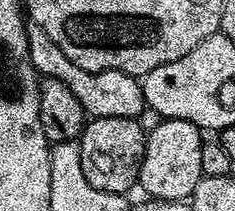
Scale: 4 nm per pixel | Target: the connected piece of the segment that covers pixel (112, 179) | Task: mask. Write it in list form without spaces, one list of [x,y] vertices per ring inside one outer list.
[[[100,117],[91,118],[82,128],[80,142],[80,165],[84,169],[84,177],[96,189],[104,189],[108,193],[117,195],[129,192],[130,186],[138,183],[138,170],[144,157],[147,132],[140,129],[137,119],[125,119],[124,117]]]

